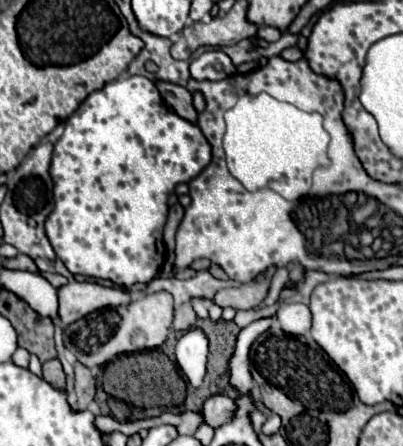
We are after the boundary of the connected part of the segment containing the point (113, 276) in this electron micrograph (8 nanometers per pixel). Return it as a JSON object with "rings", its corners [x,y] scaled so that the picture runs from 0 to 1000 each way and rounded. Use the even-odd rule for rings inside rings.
{"rings":[[[303,170],[253,202],[218,211],[194,247],[164,269],[159,296],[129,341],[129,448],[134,471],[109,498],[114,529],[179,614],[273,628],[298,641],[377,632],[412,583],[402,516],[417,484],[417,439],[447,408],[486,399],[521,363],[521,323],[491,278],[422,247],[377,179]]]}

